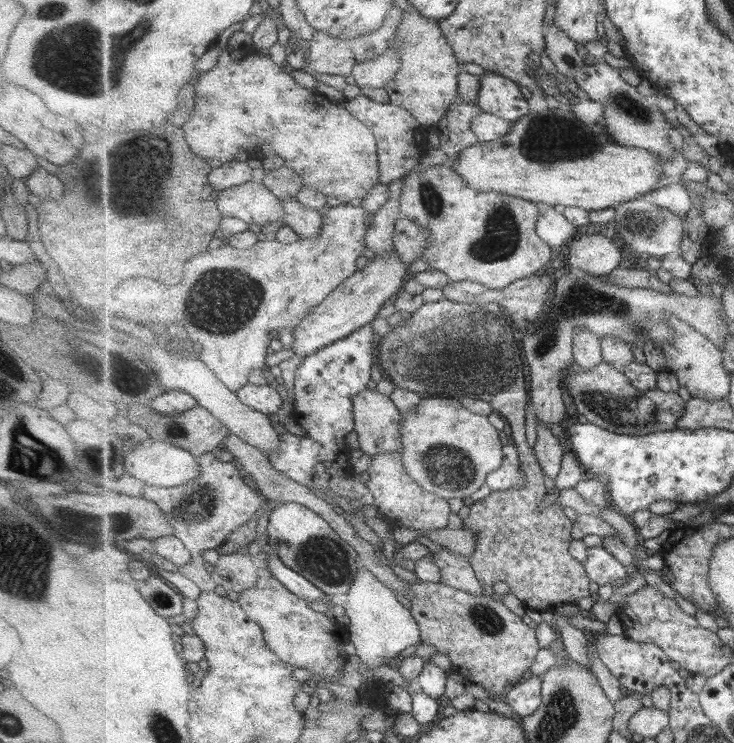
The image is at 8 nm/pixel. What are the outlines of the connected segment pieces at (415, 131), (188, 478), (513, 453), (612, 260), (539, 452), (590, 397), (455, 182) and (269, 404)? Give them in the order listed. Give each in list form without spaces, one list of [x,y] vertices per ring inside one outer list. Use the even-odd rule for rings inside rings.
[[[361,94],[347,100],[345,107],[353,113],[353,116],[369,125],[376,136],[381,166],[380,183],[391,185],[393,182],[403,179],[405,174],[415,170],[421,164],[421,158],[423,154],[426,154],[429,147],[425,142],[425,136],[423,136],[423,124],[419,123],[409,110],[391,102],[375,102],[375,100]]]
[[[151,438],[135,448],[124,465],[133,476],[163,488],[189,484],[201,474],[199,461],[191,452]]]
[[[515,444],[504,446],[504,458],[501,468],[488,475],[487,485],[491,490],[507,490],[525,484],[525,473],[521,469],[519,450]]]
[[[603,234],[577,236],[565,256],[574,271],[587,272],[591,275],[606,276],[621,264],[621,250],[613,240]]]
[[[535,418],[537,442],[534,446],[536,457],[547,477],[557,480],[561,474],[562,460],[564,458],[563,446],[557,436],[541,420]]]
[[[605,361],[590,372],[573,367],[568,374],[563,388],[573,398],[578,415],[610,432],[634,436],[673,431],[678,429],[677,422],[686,414],[688,397],[683,392],[658,389],[642,392],[628,380],[623,370]]]
[[[451,162],[409,173],[404,180],[400,207],[403,216],[429,229],[430,240],[427,240],[423,258],[431,268],[447,274],[451,281],[473,281],[501,290],[515,281],[541,274],[550,266],[551,247],[537,232],[540,205],[509,193],[474,190],[461,177],[461,173],[451,167]]]
[[[249,383],[241,388],[237,394],[242,404],[247,404],[258,412],[265,415],[282,415],[283,396],[273,386],[259,386]]]

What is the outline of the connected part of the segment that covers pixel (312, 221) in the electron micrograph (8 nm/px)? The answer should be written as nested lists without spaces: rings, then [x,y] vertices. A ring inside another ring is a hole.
[[[297,196],[283,200],[282,204],[285,208],[285,220],[283,221],[299,233],[300,238],[317,238],[323,230],[324,223],[323,216],[317,212],[317,209],[301,204]]]

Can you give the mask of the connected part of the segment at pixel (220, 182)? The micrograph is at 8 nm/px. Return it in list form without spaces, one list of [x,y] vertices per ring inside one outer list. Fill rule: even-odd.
[[[247,156],[222,163],[220,167],[213,169],[209,176],[209,183],[216,192],[241,186],[251,180],[253,180],[253,167],[247,163]]]

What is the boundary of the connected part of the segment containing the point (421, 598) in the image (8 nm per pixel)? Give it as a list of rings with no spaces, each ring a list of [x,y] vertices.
[[[419,579],[411,583],[412,613],[419,623],[422,642],[446,654],[452,670],[464,679],[481,684],[494,694],[505,694],[510,684],[519,682],[539,654],[535,629],[514,614],[503,601],[477,595],[443,583]]]

